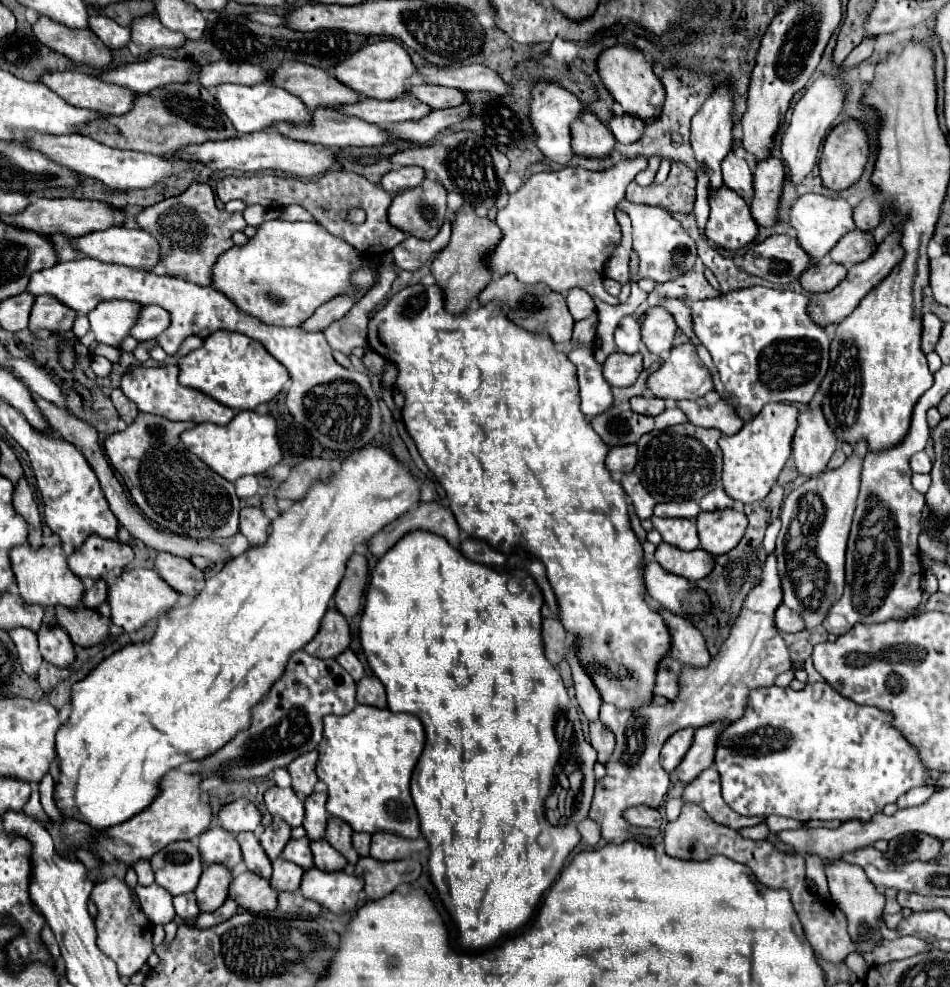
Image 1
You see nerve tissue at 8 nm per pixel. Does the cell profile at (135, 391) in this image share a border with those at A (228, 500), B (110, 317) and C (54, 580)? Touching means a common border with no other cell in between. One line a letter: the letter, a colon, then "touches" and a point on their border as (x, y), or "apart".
A: touches (166, 418)
B: apart
C: apart

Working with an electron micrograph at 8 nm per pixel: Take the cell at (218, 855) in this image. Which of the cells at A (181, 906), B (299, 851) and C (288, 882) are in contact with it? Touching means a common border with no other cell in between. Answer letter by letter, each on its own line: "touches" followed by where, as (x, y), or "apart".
A: apart
B: apart
C: apart

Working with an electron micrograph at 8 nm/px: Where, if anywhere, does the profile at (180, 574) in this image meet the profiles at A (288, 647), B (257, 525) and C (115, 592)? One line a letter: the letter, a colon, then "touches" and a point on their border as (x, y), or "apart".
A: touches (199, 589)
B: apart
C: touches (165, 581)

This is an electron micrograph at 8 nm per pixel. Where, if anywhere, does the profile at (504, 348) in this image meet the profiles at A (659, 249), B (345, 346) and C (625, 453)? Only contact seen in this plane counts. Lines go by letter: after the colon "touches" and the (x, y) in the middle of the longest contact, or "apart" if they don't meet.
A: apart
B: touches (367, 323)
C: touches (605, 462)

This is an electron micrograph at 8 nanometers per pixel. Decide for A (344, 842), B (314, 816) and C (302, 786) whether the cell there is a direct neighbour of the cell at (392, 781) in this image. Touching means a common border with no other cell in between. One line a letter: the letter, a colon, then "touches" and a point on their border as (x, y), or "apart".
A: touches (342, 820)
B: touches (325, 804)
C: touches (316, 764)

